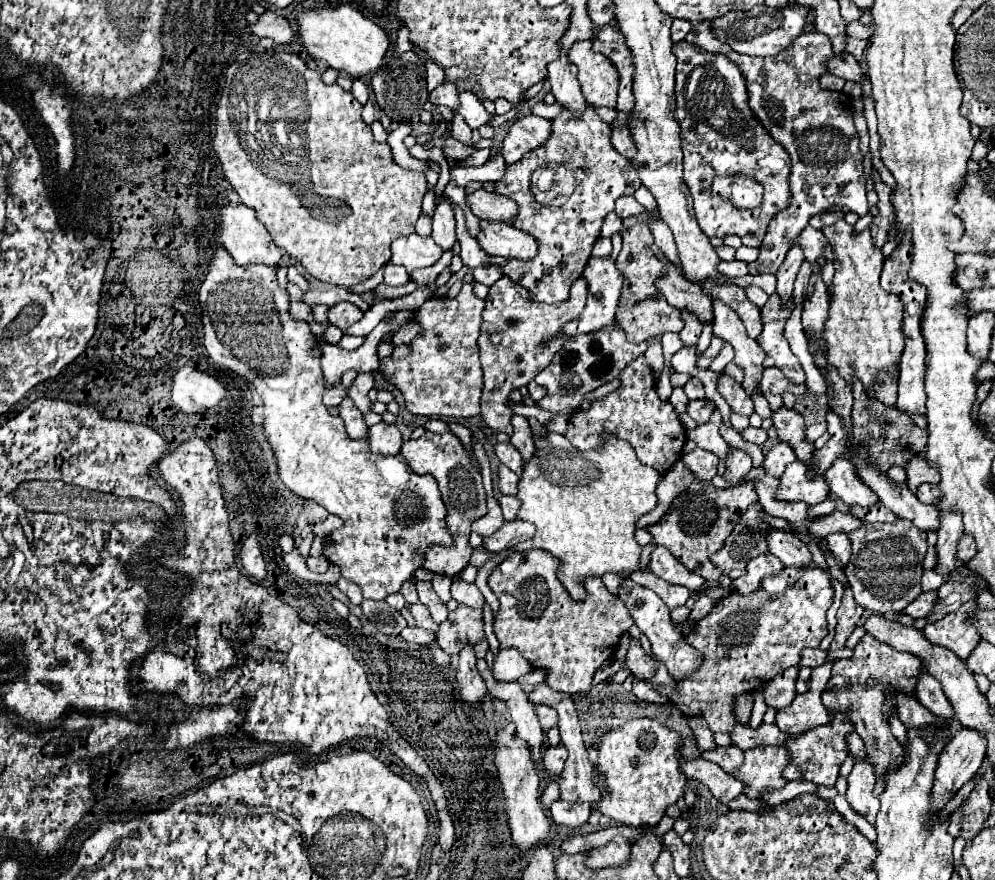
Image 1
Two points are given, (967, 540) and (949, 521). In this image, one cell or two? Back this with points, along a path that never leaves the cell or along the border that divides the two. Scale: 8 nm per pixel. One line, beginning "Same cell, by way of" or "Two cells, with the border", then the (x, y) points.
Two cells, with the border (962, 566), (961, 562), (957, 561), (956, 558), (956, 546), (958, 540), (965, 533)

